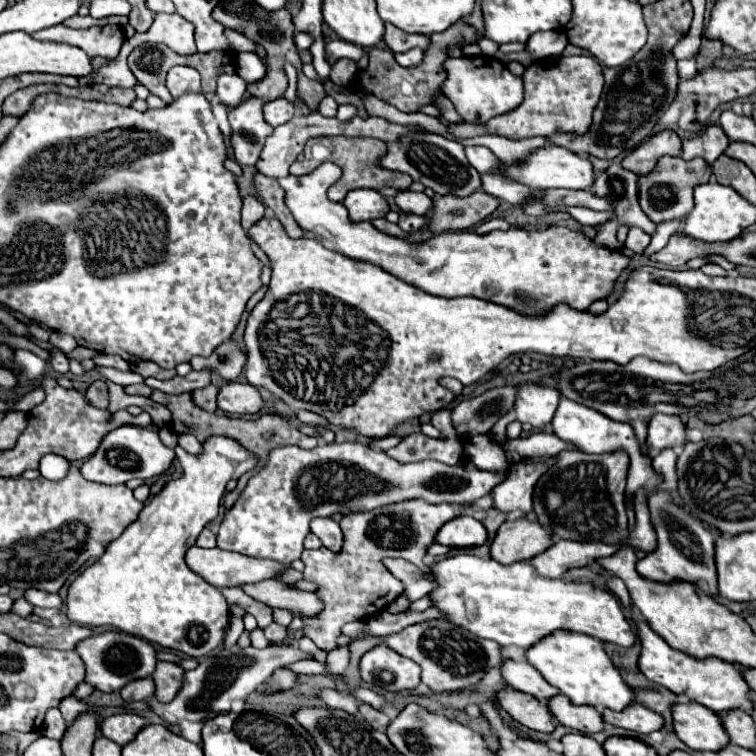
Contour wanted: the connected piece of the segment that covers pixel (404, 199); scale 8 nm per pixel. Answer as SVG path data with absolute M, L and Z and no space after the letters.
M402 191L396 195L396 205L404 213L414 213L414 215L426 215L432 207L434 201L426 193L414 193L414 191Z

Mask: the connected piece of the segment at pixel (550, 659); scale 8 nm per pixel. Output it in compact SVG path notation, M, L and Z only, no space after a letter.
M554 631L550 637L542 637L538 645L526 649L526 661L536 667L542 677L556 687L574 705L592 705L596 709L620 711L634 701L632 689L624 683L618 669L612 665L602 649L602 643L590 635Z

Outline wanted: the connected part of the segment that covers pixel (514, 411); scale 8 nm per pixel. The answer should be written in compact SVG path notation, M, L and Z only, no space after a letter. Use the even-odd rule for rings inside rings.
M538 385L522 387L516 397L516 405L510 409L506 417L498 419L498 425L494 425L492 429L494 440L498 444L504 441L506 425L514 419L520 423L530 423L536 429L542 429L546 423L552 421L558 403L560 403L560 393L550 387L538 387Z

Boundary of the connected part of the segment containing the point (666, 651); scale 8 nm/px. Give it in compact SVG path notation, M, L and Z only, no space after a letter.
M632 609L632 621L638 627L638 637L640 637L640 657L638 657L638 669L654 683L670 689L676 695L682 695L690 701L696 701L716 713L724 713L730 709L744 709L750 711L752 703L750 703L750 687L746 685L746 681L742 679L742 675L734 669L734 665L716 659L716 657L706 657L706 659L696 659L690 657L688 653L676 651L674 647L670 647L658 633L654 633L646 621L642 621L638 617L638 613Z

